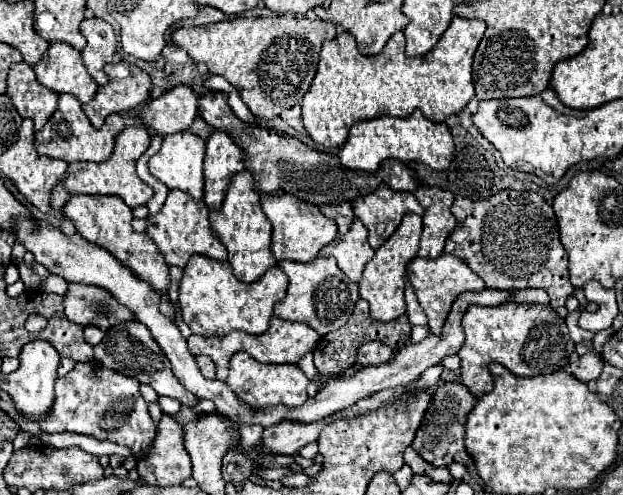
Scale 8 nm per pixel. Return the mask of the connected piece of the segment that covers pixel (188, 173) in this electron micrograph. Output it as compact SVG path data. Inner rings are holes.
M189 131L165 135L161 149L147 163L149 173L161 183L165 183L169 189L181 189L197 201L203 197L203 155L205 155L205 141L201 137Z

